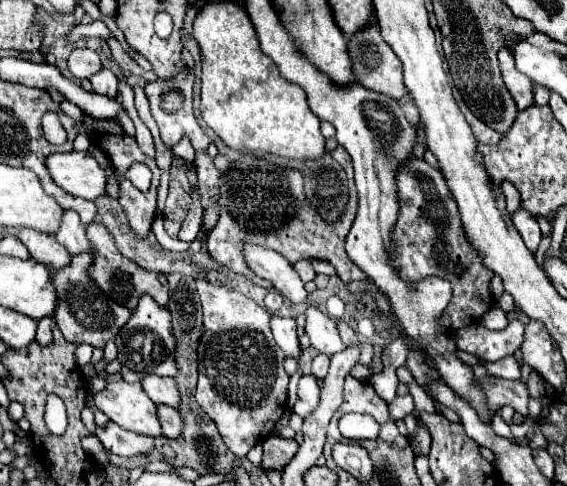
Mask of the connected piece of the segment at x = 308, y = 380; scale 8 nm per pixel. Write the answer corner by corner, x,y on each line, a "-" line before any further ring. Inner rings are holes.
303,375
299,379
299,399
293,405
293,411
305,419
315,407
319,407
319,387
313,375

